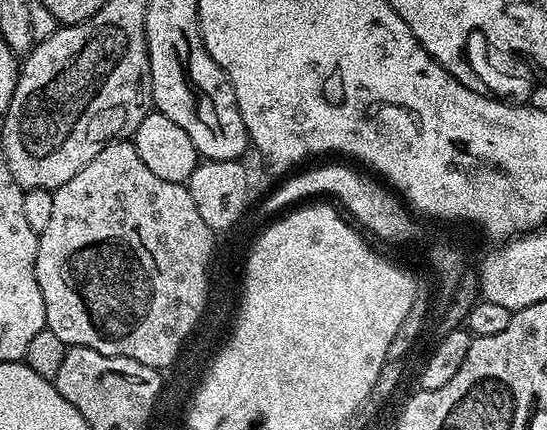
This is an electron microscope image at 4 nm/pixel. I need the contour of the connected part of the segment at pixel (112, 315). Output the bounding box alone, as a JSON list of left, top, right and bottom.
[36,138,216,370]

